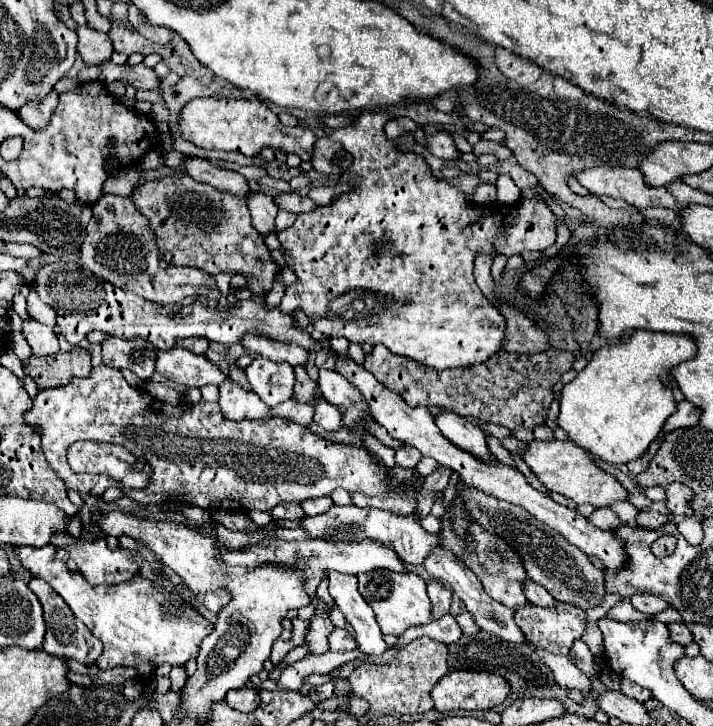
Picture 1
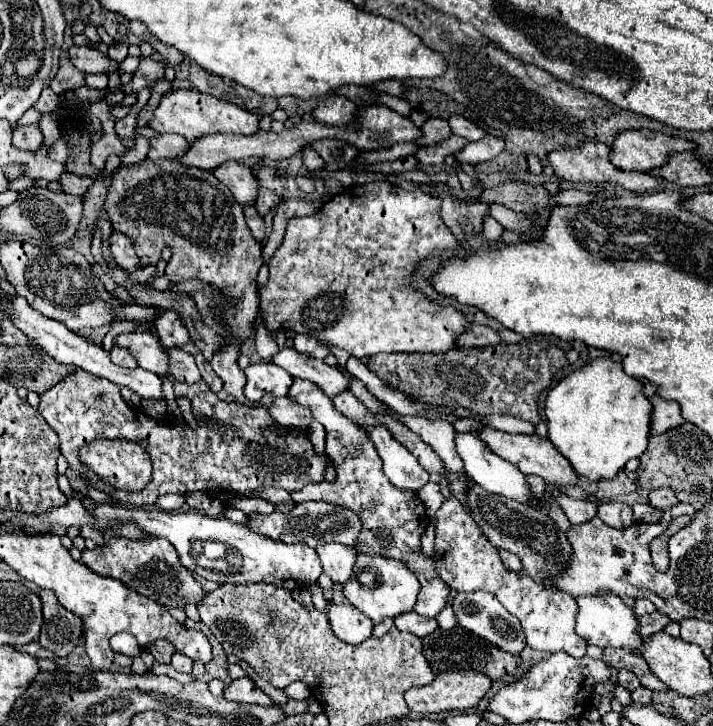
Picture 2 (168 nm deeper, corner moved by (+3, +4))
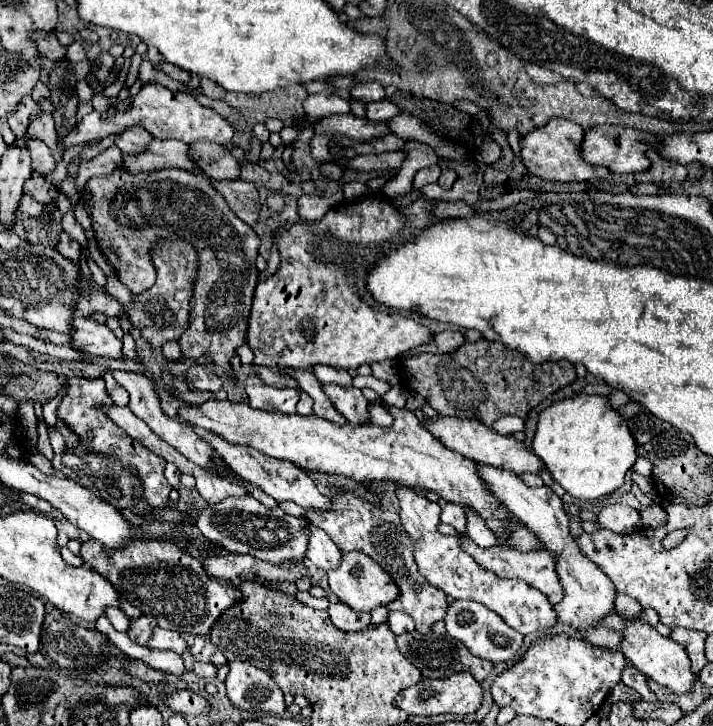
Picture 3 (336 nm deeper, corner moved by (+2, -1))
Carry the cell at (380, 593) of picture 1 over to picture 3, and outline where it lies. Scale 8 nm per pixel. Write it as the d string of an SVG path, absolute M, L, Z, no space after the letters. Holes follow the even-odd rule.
M360 551L342 553L340 567L336 571L328 573L328 585L334 591L334 595L342 603L352 607L356 613L370 613L372 609L384 607L384 605L392 603L396 597L400 597L396 581L376 561L372 561L368 555L364 555Z

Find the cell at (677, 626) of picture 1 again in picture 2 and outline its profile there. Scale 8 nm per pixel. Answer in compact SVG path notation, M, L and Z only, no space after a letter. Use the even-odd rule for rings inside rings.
M653 612L653 614L647 614L647 616L637 616L637 634L641 638L649 638L651 634L655 632L661 632L671 620L669 618L663 618L663 614L659 612Z

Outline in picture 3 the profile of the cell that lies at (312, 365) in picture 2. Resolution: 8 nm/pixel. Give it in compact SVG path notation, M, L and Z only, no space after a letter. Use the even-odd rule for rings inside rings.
M336 383L322 385L322 391L328 395L328 399L334 403L334 407L350 421L350 425L370 423L368 419L368 401L356 387L340 387Z

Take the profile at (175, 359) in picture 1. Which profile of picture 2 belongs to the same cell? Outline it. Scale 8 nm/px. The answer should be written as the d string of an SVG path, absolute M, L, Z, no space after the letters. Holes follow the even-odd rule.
M131 332L131 334L119 334L113 340L113 346L125 348L141 368L151 370L155 374L167 374L167 356L161 350L161 344L155 336L149 336L147 332Z

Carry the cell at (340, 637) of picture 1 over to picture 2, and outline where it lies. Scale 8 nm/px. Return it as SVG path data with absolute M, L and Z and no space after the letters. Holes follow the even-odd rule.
M329 604L327 616L329 616L329 624L331 624L335 636L343 642L361 644L363 640L367 640L371 636L373 622L367 616L359 614L359 610L355 610L353 606Z

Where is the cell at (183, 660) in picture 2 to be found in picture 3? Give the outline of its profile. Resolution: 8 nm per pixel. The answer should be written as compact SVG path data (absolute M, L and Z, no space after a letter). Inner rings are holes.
M194 663L192 673L198 677L216 677L216 667L212 663Z

